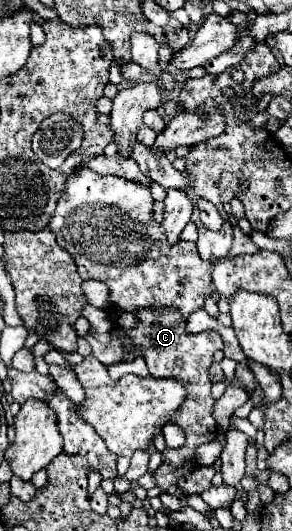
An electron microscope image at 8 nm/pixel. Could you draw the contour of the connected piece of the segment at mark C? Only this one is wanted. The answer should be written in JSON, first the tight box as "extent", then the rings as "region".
{"extent":[122,309,222,467],"region":[[[140,309],[136,311],[136,327],[122,333],[124,337],[132,339],[134,345],[134,357],[142,357],[148,365],[150,377],[172,377],[180,381],[186,387],[186,401],[180,409],[172,413],[172,423],[182,427],[186,433],[186,442],[183,448],[168,449],[162,452],[164,461],[172,463],[174,467],[182,465],[188,457],[194,457],[194,447],[202,443],[210,443],[216,439],[216,421],[212,417],[214,399],[210,397],[212,381],[208,377],[208,367],[212,365],[212,355],[222,349],[222,337],[218,331],[206,331],[206,333],[188,333],[184,315],[176,309]]]}

